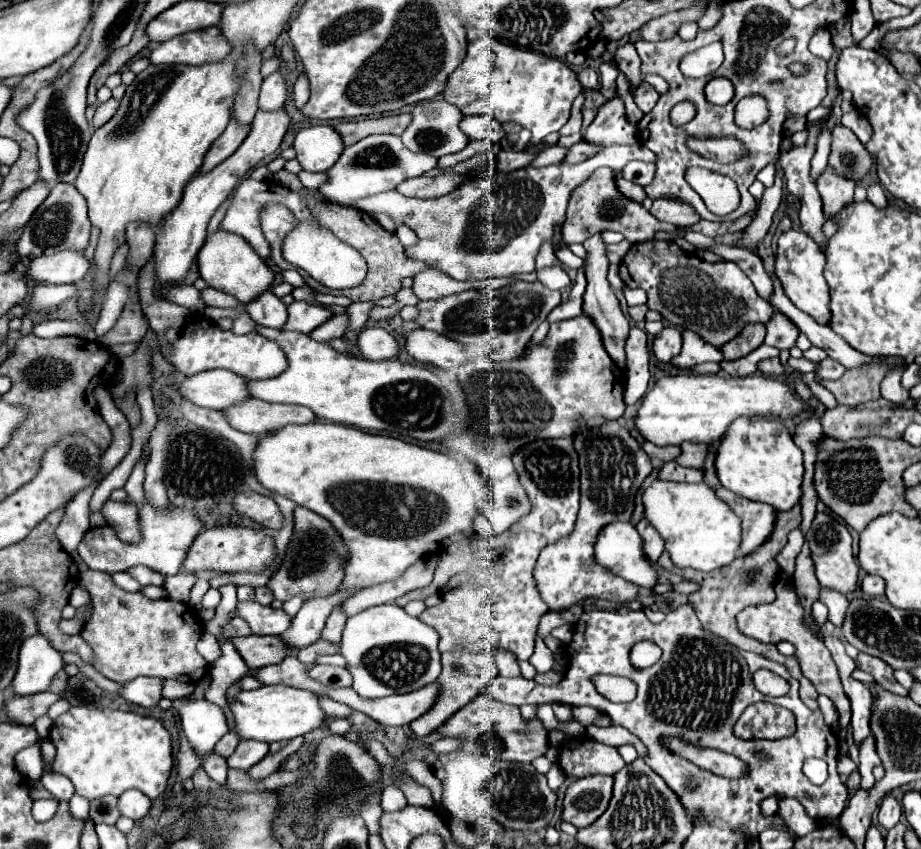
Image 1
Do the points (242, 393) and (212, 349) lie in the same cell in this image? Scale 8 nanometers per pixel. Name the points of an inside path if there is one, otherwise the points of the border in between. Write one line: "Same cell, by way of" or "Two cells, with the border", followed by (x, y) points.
Two cells, with the border (183, 377), (193, 376), (206, 370), (226, 369), (247, 380)

